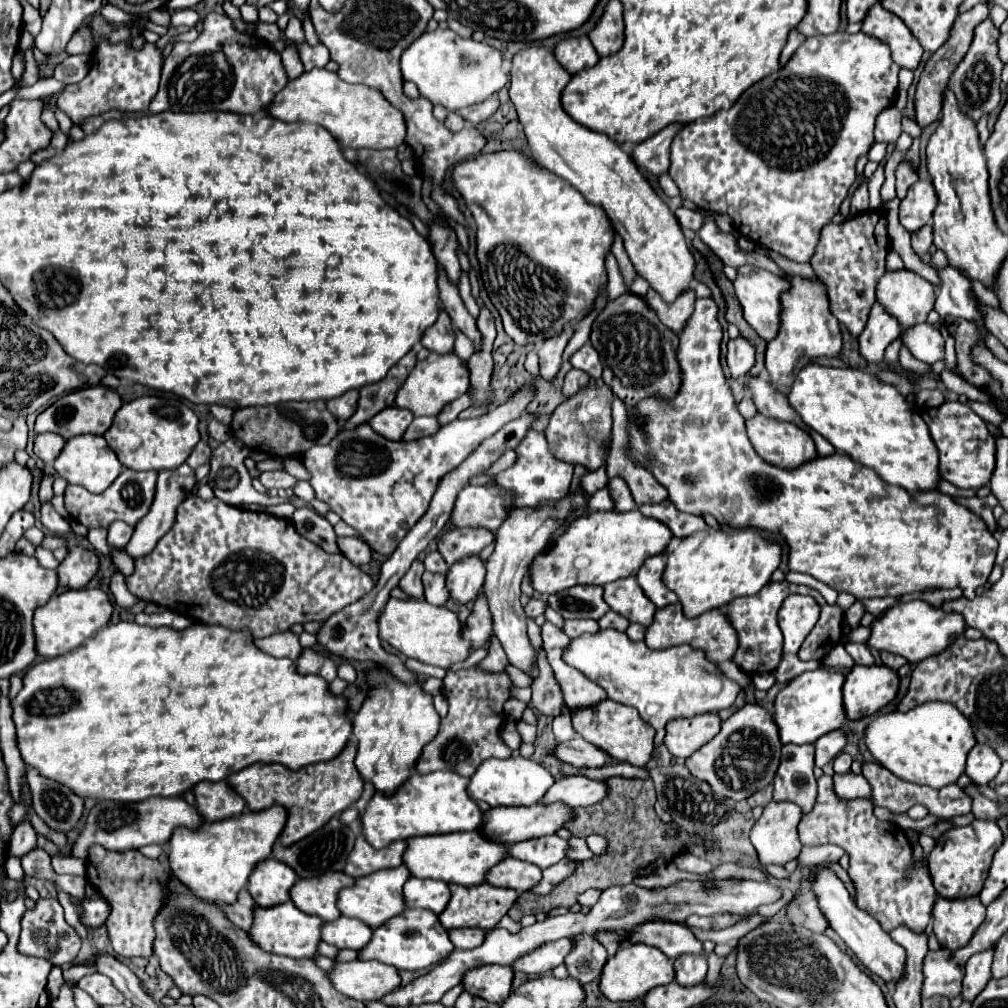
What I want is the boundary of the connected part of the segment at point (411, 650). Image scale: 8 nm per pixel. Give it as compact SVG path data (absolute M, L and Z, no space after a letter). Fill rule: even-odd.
M392 599L386 603L380 619L378 619L380 639L388 641L396 651L404 657L418 659L426 665L436 665L442 669L450 669L456 663L462 663L472 653L472 647L462 637L462 621L458 615L446 607L436 607L426 603L424 599L410 599L398 601Z

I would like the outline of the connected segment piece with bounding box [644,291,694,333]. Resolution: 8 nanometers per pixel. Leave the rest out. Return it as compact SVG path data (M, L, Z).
M648 291L648 295L644 297L648 307L652 311L656 311L658 319L668 327L672 329L674 333L680 333L680 329L684 329L684 323L688 323L688 317L692 315L692 309L694 309L694 291L686 291L682 293L674 303L664 303L660 299L658 293L654 291Z

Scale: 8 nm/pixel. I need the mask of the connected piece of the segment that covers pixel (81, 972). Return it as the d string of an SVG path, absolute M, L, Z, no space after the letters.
M96 965L92 966L74 966L66 971L63 971L63 979L64 981L73 980L78 982L82 977L95 973L98 970L96 969Z

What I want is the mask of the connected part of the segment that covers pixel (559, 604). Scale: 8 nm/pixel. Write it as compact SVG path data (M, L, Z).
M576 585L548 597L548 605L564 619L600 619L610 611L604 601L604 589L594 585Z

